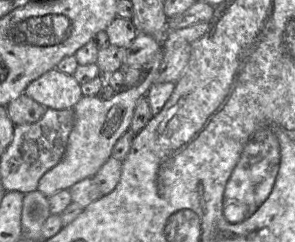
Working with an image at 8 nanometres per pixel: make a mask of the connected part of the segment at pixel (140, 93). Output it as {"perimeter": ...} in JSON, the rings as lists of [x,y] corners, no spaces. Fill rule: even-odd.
{"perimeter":[[[163,48],[143,66],[140,80],[135,86],[115,94],[109,100],[102,100],[97,96],[81,97],[73,107],[74,126],[70,132],[64,156],[57,165],[40,178],[37,190],[49,197],[61,190],[69,189],[85,178],[95,176],[111,157],[116,141],[130,129],[135,106],[155,84],[162,59]]]}

